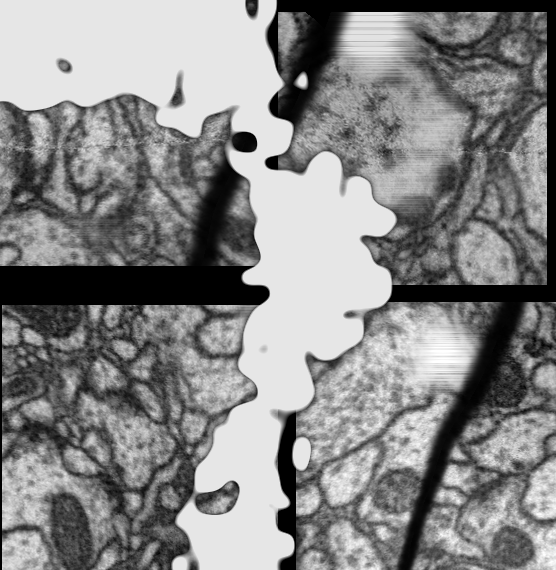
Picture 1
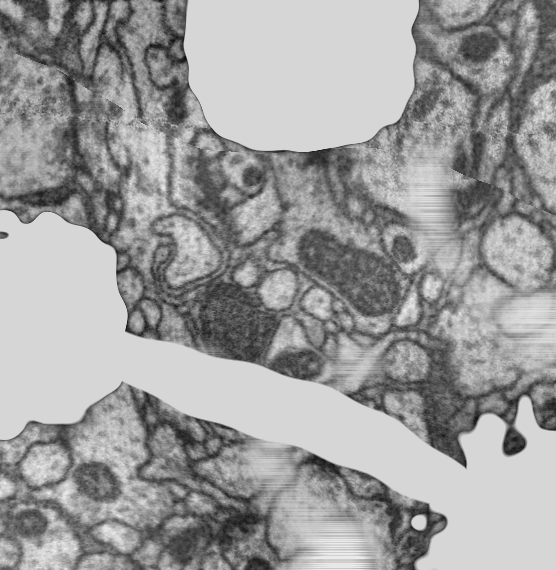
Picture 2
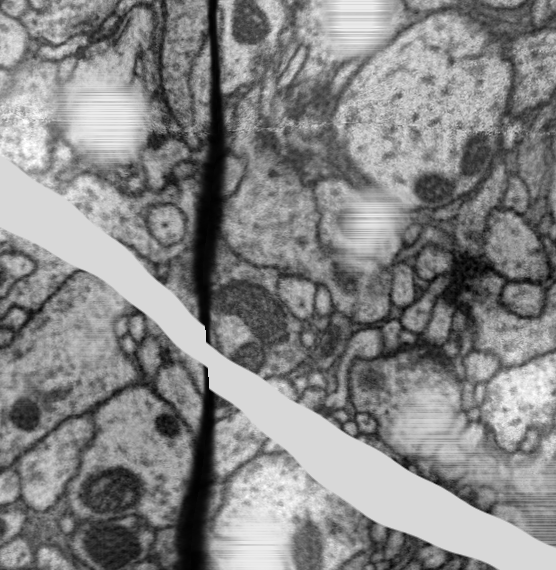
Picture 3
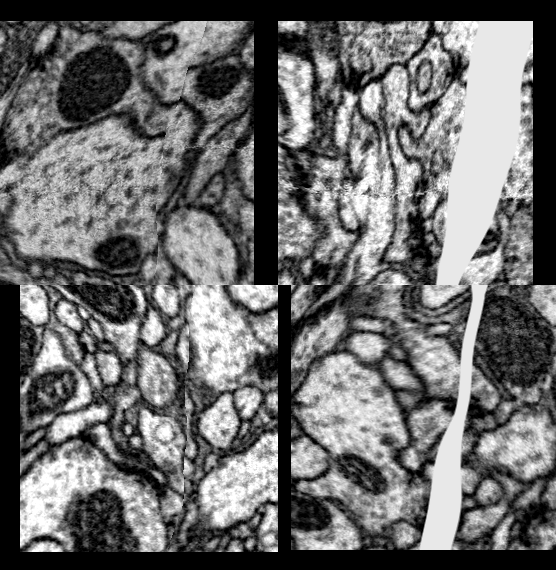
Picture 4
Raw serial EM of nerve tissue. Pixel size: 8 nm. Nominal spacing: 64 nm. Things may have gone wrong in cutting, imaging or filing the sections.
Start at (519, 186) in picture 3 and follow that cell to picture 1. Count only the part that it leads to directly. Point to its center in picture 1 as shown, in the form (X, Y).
(490, 210)

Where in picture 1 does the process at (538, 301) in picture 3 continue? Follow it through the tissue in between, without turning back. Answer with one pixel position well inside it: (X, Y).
(222, 336)

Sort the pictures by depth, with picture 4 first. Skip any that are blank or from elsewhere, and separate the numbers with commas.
4, 2, 1, 3

